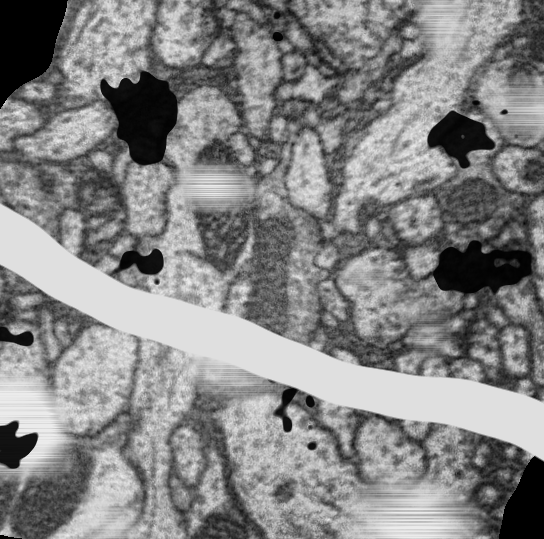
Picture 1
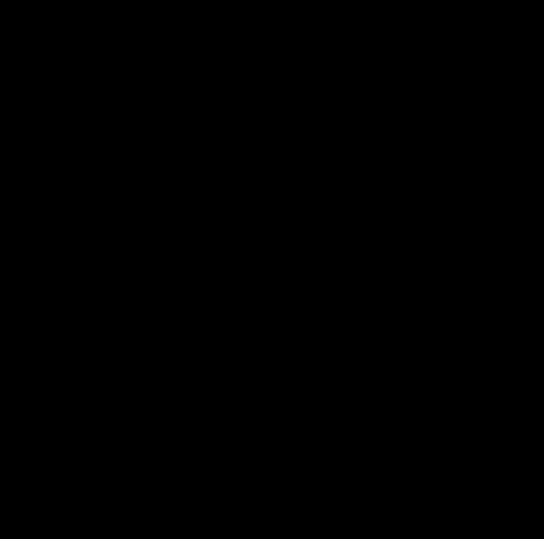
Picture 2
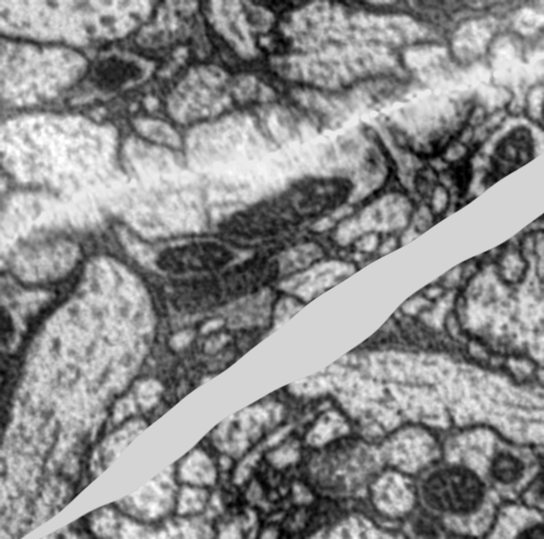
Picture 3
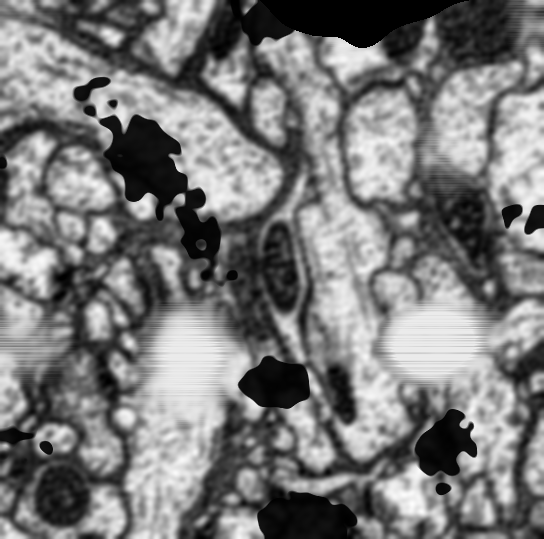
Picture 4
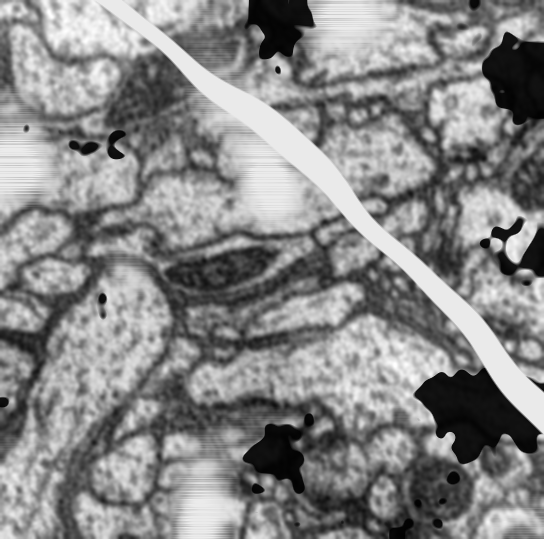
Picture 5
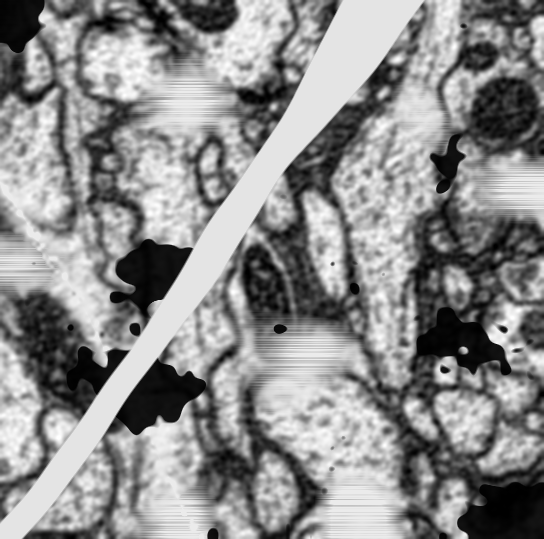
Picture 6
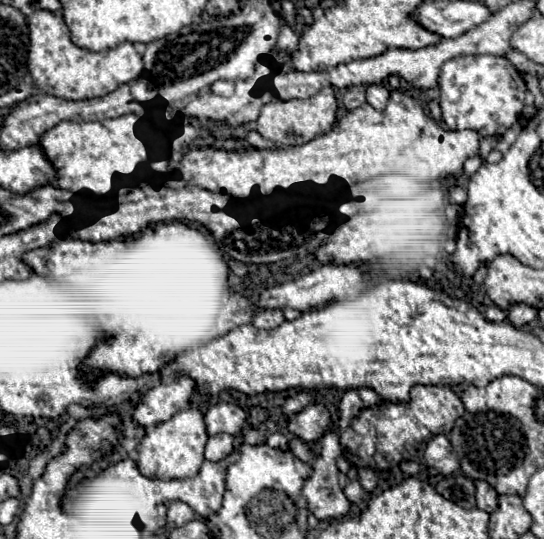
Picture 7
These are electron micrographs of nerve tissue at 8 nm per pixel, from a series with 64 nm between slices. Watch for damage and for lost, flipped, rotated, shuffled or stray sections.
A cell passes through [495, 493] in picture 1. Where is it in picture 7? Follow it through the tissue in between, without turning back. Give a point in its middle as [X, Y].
[179, 514]

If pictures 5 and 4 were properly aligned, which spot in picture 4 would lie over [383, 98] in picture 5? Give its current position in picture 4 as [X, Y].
[428, 416]

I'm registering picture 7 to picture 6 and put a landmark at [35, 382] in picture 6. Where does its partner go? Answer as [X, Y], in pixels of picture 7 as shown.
[168, 29]

